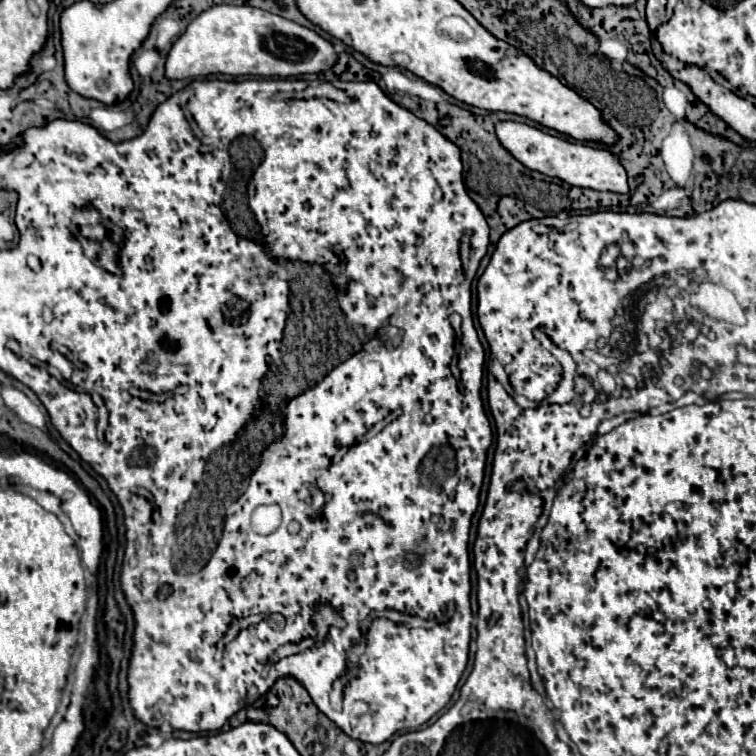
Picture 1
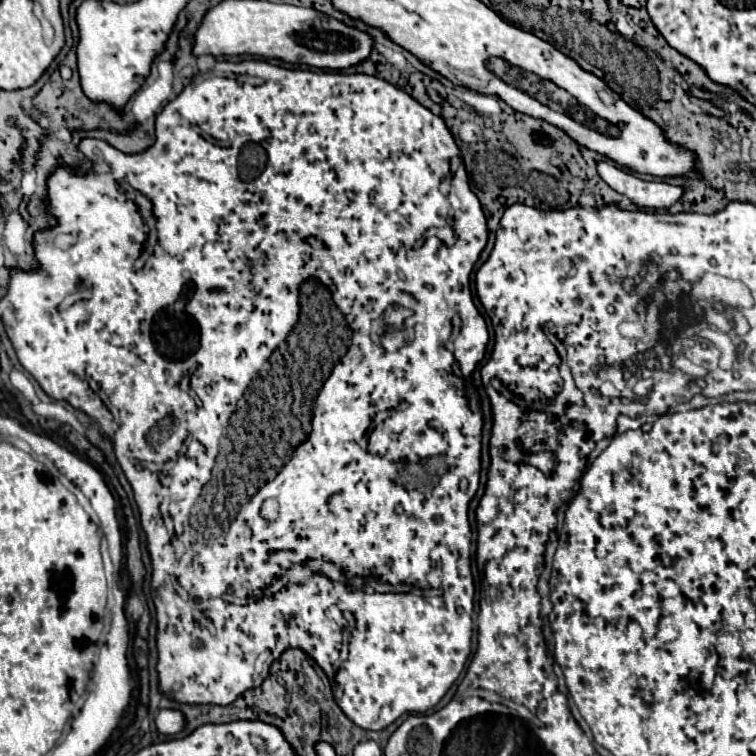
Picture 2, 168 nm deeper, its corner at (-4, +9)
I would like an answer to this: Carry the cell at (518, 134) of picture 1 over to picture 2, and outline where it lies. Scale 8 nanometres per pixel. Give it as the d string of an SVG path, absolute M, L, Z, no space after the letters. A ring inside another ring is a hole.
M607 161L597 163L597 171L607 185L631 199L637 207L669 209L681 197L681 187L665 181L643 181L617 165L609 165Z

